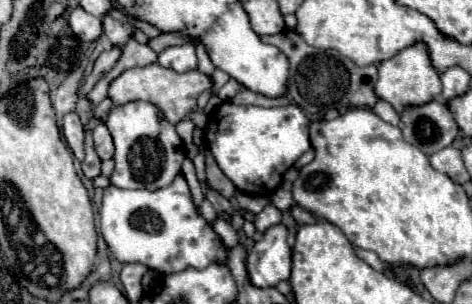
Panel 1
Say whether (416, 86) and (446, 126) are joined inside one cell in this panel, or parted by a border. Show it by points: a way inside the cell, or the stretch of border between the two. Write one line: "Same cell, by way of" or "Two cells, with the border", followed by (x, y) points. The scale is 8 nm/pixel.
Two cells, with the border (400, 115), (407, 108), (416, 108), (419, 106), (423, 106), (423, 104), (429, 104), (429, 102), (432, 102), (433, 100), (439, 99)

